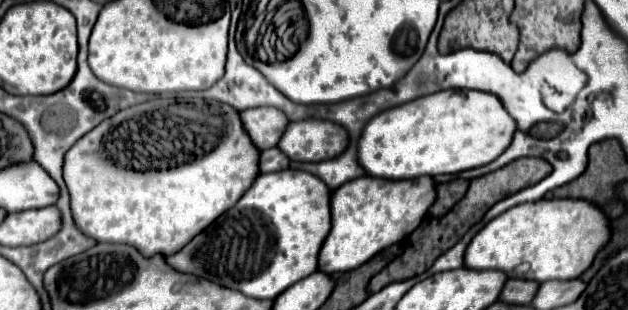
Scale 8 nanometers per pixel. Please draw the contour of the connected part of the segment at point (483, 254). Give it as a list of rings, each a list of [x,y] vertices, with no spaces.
[[[559,198],[525,202],[493,218],[471,240],[465,252],[465,266],[473,270],[503,270],[509,278],[537,282],[573,280],[593,264],[595,254],[609,238],[609,218],[589,200]]]

